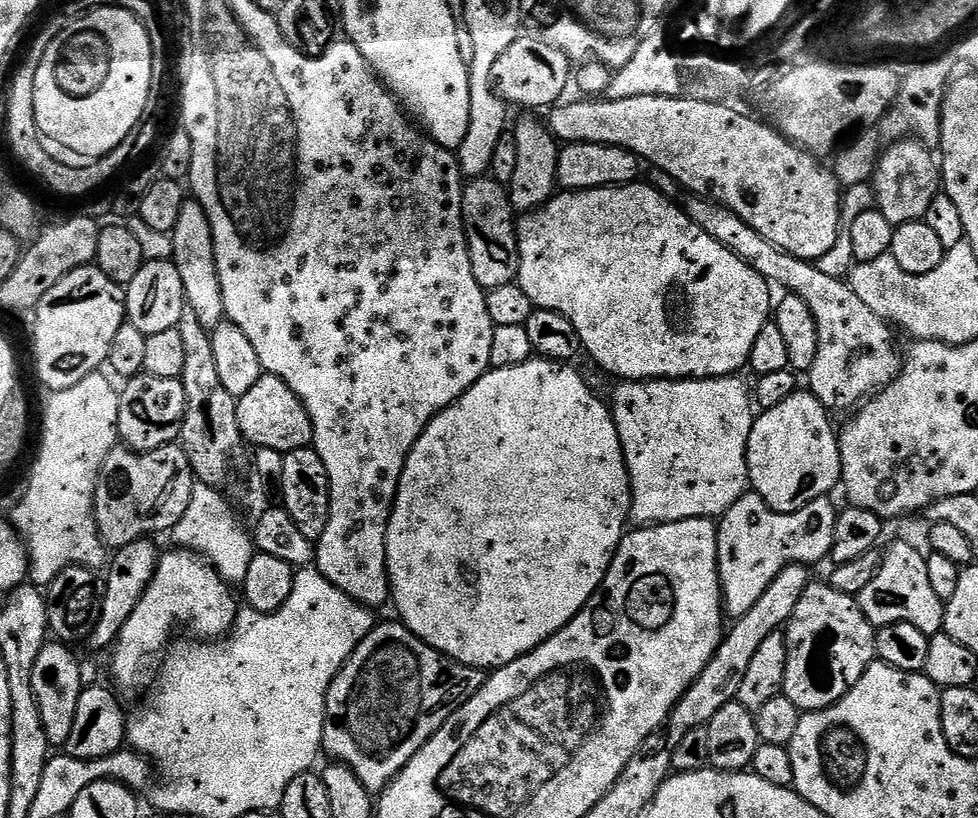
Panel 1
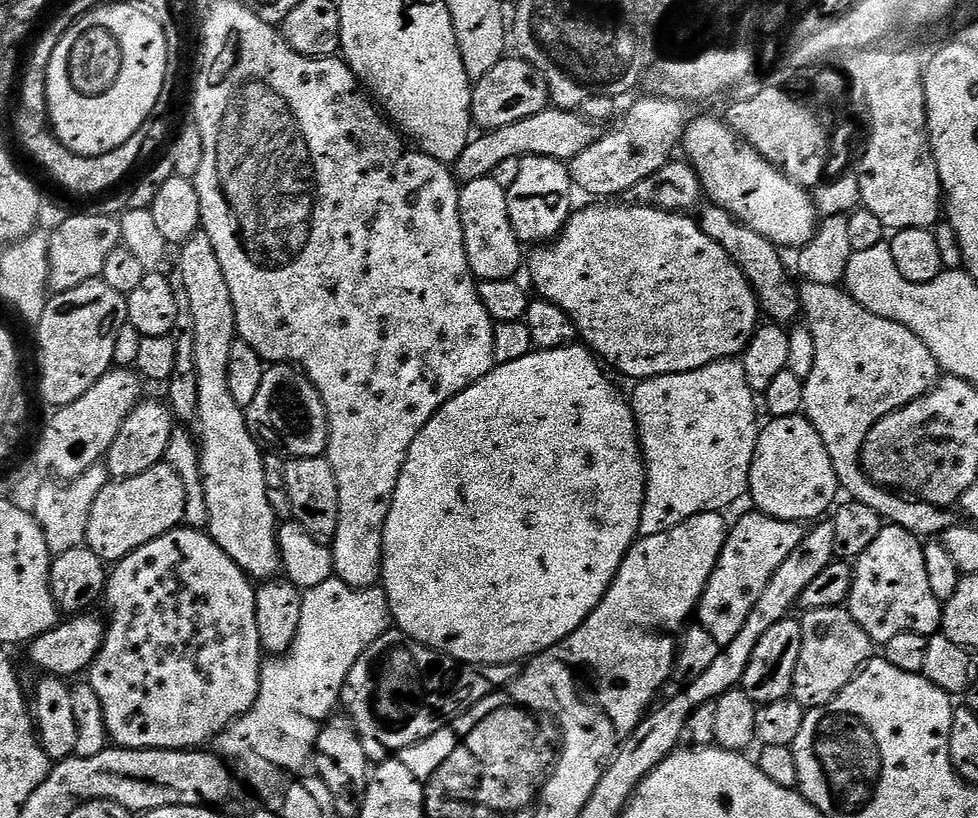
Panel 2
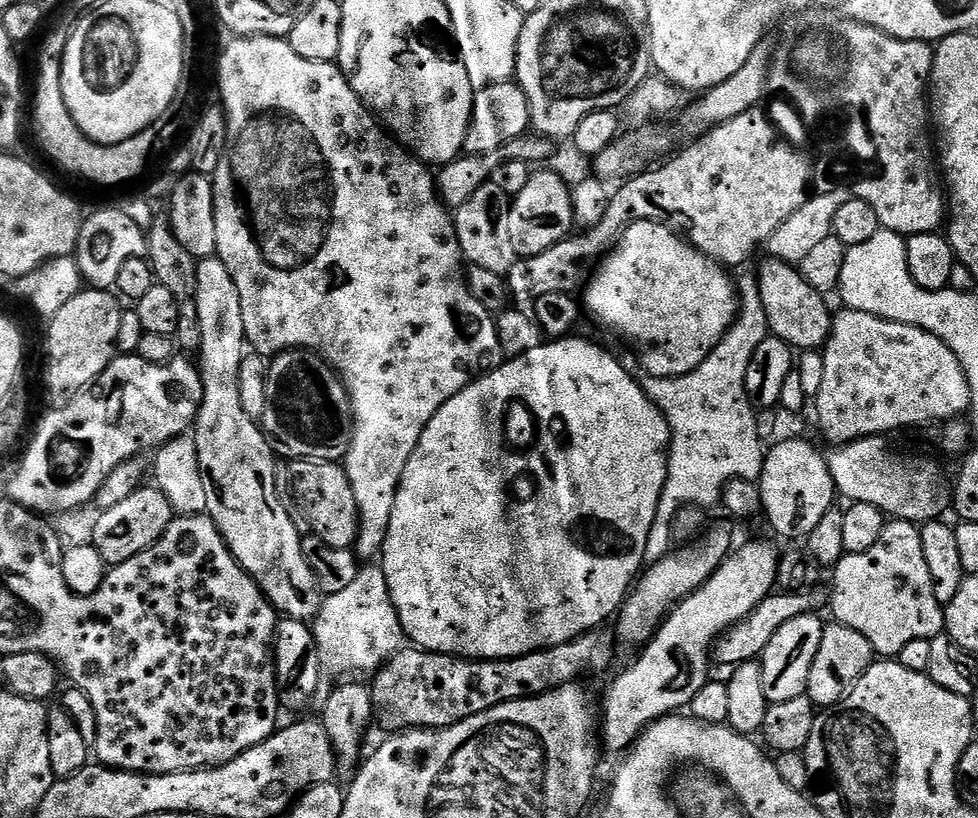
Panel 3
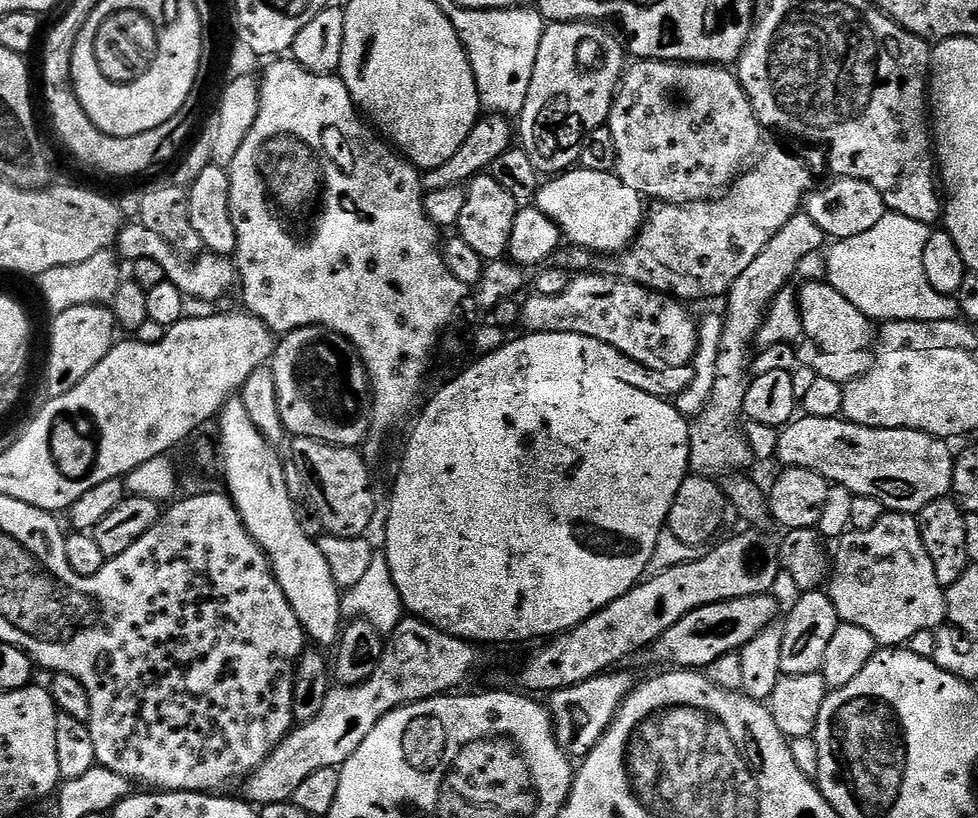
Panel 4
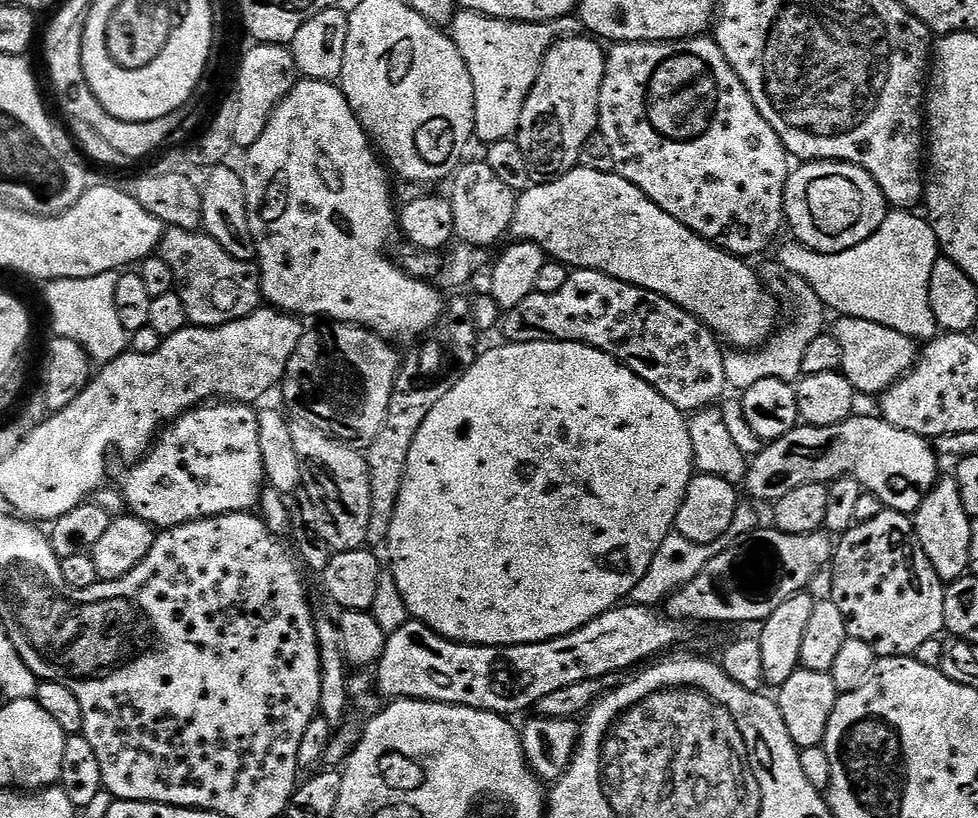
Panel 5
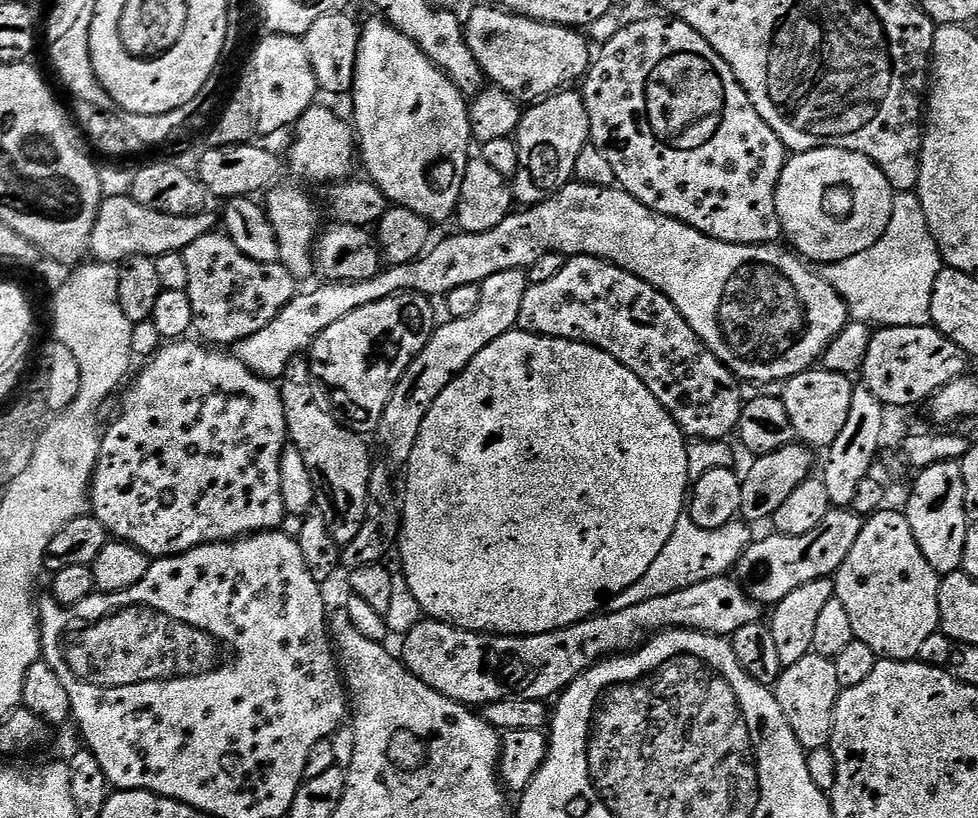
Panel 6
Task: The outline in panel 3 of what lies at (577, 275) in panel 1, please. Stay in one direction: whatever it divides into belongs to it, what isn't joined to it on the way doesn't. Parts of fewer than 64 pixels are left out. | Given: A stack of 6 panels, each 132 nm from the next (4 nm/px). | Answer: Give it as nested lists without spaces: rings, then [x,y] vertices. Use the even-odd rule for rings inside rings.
[[[636,220],[626,229],[615,247],[599,261],[594,275],[583,289],[582,304],[587,315],[589,312],[598,323],[648,348],[644,352],[644,368],[648,376],[671,380],[674,376],[685,376],[702,366],[702,362],[706,362],[706,358],[716,349],[718,342],[722,342],[736,321],[738,288],[728,275],[730,272],[725,265],[716,263],[707,254],[698,251],[667,223]]]

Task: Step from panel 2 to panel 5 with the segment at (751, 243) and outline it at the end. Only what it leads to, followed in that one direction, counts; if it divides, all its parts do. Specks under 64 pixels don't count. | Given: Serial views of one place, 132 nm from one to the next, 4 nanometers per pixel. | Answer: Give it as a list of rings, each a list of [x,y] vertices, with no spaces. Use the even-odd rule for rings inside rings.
[[[839,317],[837,321],[834,335],[841,348],[840,370],[857,393],[881,395],[915,365],[920,350],[913,337],[868,319]]]

